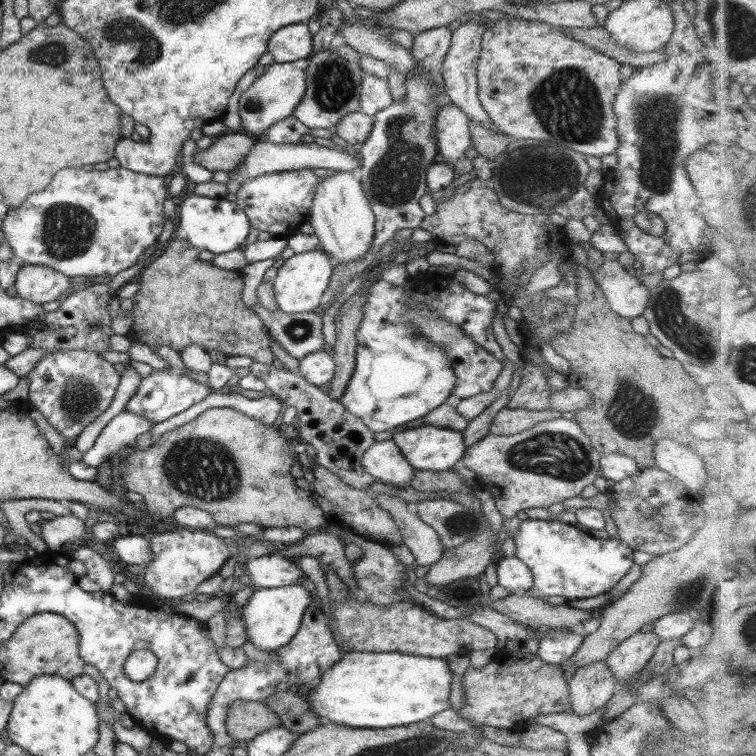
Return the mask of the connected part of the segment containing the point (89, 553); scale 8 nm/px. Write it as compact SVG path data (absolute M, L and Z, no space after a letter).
M88 546L74 549L72 558L85 564L85 575L98 584L103 592L111 592L110 588L112 588L112 584L114 584L116 569L113 566L114 562L106 557L102 557L102 555Z

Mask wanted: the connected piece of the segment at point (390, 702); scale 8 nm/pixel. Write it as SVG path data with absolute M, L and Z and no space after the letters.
M348 652L341 655L341 659L332 665L324 673L323 679L320 684L317 684L316 688L308 689L306 691L298 690L304 696L306 702L312 707L313 711L317 712L317 715L322 718L322 722L332 721L340 726L349 726L352 728L394 728L396 726L408 726L417 722L428 721L431 716L446 710L450 706L450 700L448 697L451 695L450 685L452 682L453 672L449 667L449 662L443 658L430 658L429 656L416 656L413 654L402 654L399 652Z

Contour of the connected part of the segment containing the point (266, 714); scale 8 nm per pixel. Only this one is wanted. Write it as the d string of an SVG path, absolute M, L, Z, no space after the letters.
M237 700L228 709L226 728L228 734L236 740L252 740L256 735L262 734L271 728L283 726L280 717L262 701Z

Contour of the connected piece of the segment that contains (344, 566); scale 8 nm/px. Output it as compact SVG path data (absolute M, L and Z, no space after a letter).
M324 531L316 535L306 535L299 543L292 546L279 546L279 555L314 556L320 563L326 564L336 572L344 585L353 580L353 563L344 555L345 541L336 534Z

